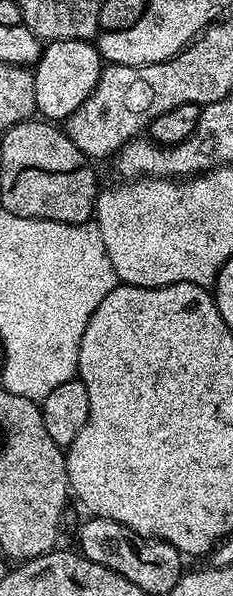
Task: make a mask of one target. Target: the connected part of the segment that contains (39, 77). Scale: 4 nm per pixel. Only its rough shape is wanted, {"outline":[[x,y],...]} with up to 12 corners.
{"outline":[[88,39],[49,41],[34,65],[36,111],[63,122],[94,91]]}

